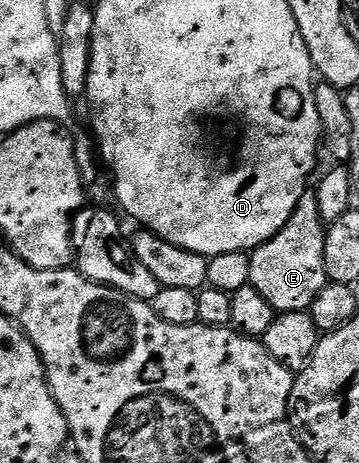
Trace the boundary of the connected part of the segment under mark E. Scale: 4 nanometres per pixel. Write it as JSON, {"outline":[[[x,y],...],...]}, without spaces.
{"outline":[[[307,192],[296,212],[264,244],[257,246],[250,254],[250,285],[272,304],[275,312],[287,314],[297,310],[309,311],[310,306],[326,287],[326,265],[324,264],[324,244],[326,243],[327,223],[320,216],[320,204],[316,204],[313,192]]]}

